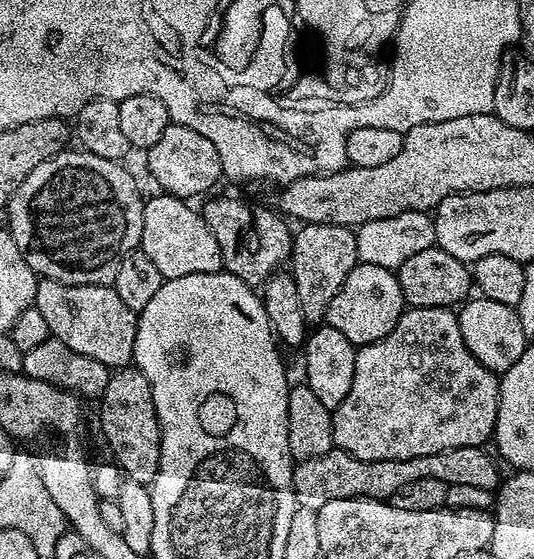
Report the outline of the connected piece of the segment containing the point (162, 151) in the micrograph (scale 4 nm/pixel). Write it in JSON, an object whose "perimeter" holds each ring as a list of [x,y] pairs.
{"perimeter":[[[173,122],[161,134],[161,139],[149,149],[146,149],[147,168],[151,176],[160,184],[162,191],[169,196],[192,198],[202,192],[210,193],[218,180],[224,179],[221,158],[217,154],[217,146],[205,138],[205,134],[197,134],[197,130],[189,130],[189,126],[181,126]]]}

